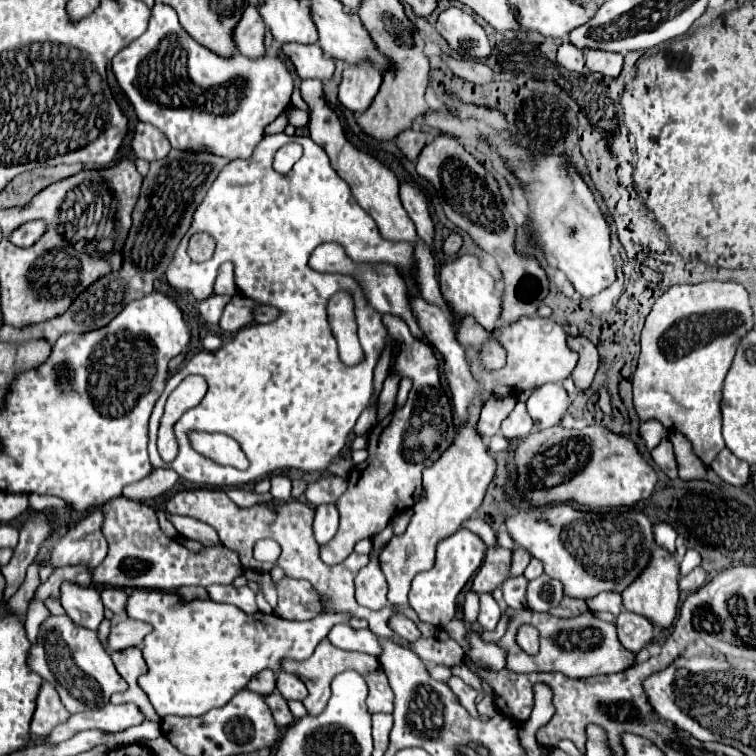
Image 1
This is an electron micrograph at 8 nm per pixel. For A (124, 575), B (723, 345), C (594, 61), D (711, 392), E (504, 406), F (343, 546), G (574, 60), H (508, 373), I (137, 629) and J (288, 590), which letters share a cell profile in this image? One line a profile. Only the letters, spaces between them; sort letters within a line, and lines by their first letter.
A
B D
C
E
F
G
H
I
J

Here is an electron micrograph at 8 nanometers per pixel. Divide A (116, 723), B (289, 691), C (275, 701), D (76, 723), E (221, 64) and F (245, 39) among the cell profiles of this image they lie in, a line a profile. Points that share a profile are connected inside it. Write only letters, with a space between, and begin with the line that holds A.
A D
B
C
E
F

